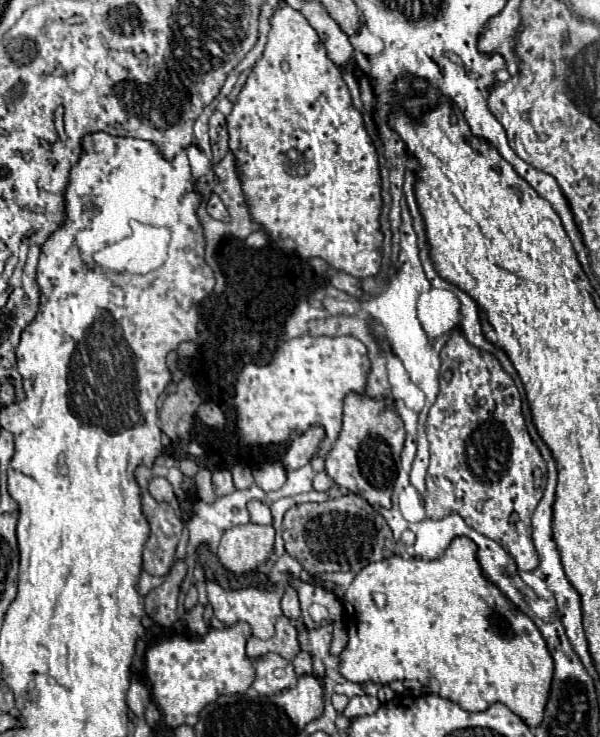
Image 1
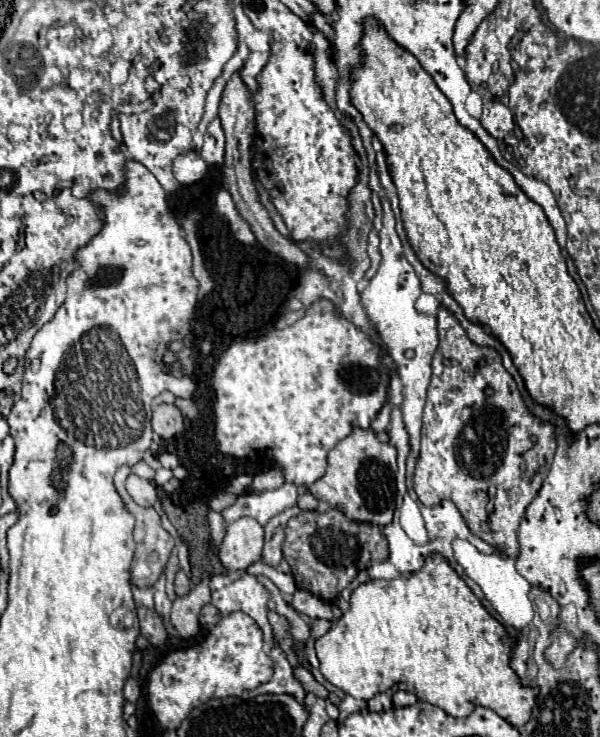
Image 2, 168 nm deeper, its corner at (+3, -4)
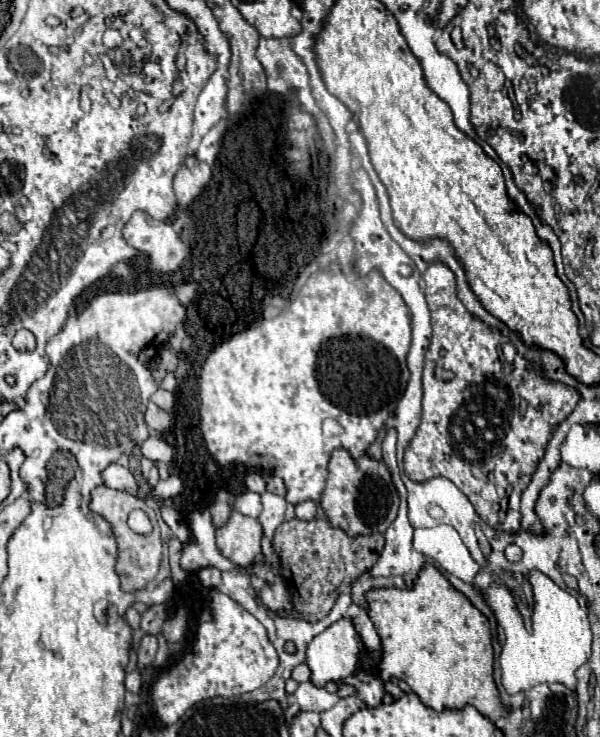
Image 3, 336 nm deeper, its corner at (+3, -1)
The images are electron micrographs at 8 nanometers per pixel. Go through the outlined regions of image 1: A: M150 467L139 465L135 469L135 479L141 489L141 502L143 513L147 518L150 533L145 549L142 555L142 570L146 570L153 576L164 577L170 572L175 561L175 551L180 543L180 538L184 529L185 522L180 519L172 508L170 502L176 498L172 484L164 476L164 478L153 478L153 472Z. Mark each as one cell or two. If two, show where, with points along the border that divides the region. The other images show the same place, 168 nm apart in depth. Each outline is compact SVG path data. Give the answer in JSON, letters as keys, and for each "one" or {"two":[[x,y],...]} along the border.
{"A":{"two":[[153,478],[148,482],[148,491],[158,501],[169,503]]}}

